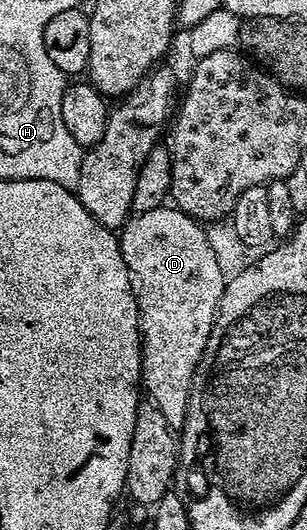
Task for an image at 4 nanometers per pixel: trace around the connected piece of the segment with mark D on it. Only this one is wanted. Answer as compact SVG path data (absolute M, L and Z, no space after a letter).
M165 205L158 209L150 209L141 215L133 214L128 222L124 224L118 235L122 257L126 261L128 271L132 275L132 281L136 288L136 304L140 310L140 378L142 380L142 387L146 392L147 398L154 405L158 405L158 410L162 412L162 417L166 417L166 421L173 429L179 429L184 425L186 405L190 401L192 378L196 372L198 361L206 349L206 341L212 332L212 326L216 320L216 310L220 308L220 298L224 292L226 282L226 274L224 275L223 269L220 268L220 259L216 256L216 251L212 248L212 243L208 240L207 233L200 227L203 226L197 220L191 219L186 212L179 211L174 205Z

